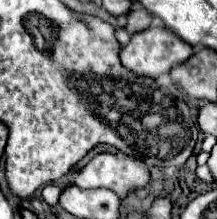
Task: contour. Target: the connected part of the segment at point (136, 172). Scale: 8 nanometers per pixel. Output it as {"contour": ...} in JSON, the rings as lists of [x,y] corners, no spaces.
{"contour":[[[97,153],[75,177],[81,189],[111,189],[125,199],[131,191],[145,187],[151,181],[149,167],[133,157],[121,157],[119,153]]]}

